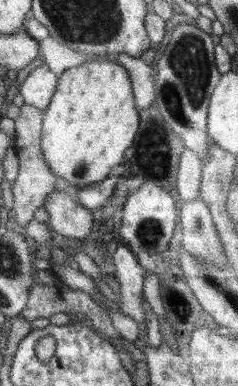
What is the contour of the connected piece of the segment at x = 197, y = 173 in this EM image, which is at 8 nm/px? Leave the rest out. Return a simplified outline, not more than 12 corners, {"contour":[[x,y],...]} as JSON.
{"contour":[[187,148],[179,157],[179,198],[200,198],[202,162]]}

